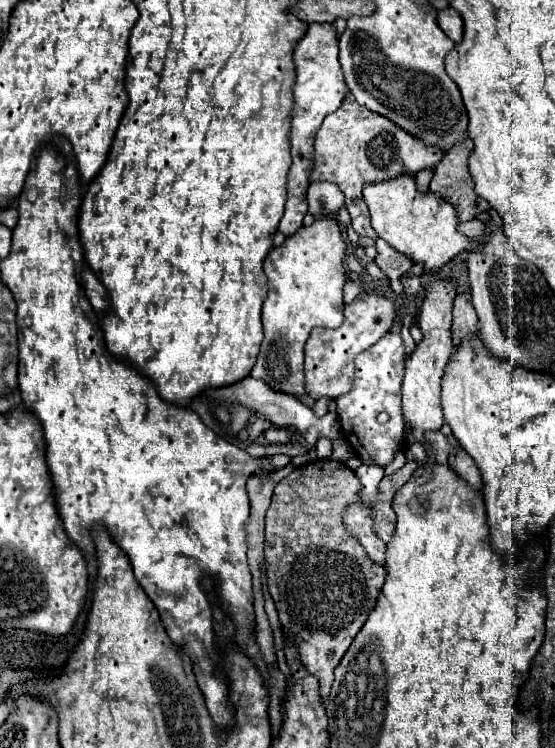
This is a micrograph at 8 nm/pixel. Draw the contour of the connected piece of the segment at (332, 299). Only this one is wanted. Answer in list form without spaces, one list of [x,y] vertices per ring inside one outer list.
[[[332,218],[314,220],[310,226],[302,226],[300,232],[288,236],[282,246],[274,246],[266,260],[264,272],[268,276],[268,296],[262,306],[262,324],[264,324],[264,342],[258,354],[258,362],[252,368],[250,376],[264,380],[278,392],[292,396],[304,396],[304,344],[310,336],[310,330],[316,326],[336,328],[342,324],[342,286],[346,284],[346,242],[342,238],[342,228]]]

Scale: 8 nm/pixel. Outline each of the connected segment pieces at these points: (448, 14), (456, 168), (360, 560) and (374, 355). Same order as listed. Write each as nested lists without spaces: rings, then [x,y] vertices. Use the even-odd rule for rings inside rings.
[[[454,8],[436,10],[436,22],[446,36],[450,36],[456,44],[462,40],[462,18]]]
[[[466,138],[448,152],[434,168],[430,190],[452,206],[458,208],[458,220],[472,220],[478,212],[488,212],[490,204],[474,192],[474,182],[468,172],[468,156],[472,152],[472,140]]]
[[[316,460],[300,466],[288,474],[276,488],[266,516],[266,546],[264,558],[270,572],[268,588],[278,608],[284,632],[294,638],[302,664],[320,680],[320,694],[326,698],[334,682],[334,668],[340,664],[344,652],[352,644],[368,612],[384,584],[384,568],[366,556],[366,550],[342,524],[340,512],[344,506],[360,502],[360,480],[344,464],[336,460]]]
[[[398,332],[384,334],[378,344],[370,346],[356,358],[356,380],[352,392],[336,398],[342,434],[352,444],[354,452],[364,464],[386,466],[392,462],[394,452],[402,450],[404,442],[404,416],[400,408],[400,382],[404,376],[404,344]],[[378,414],[390,414],[386,424],[378,422]]]

